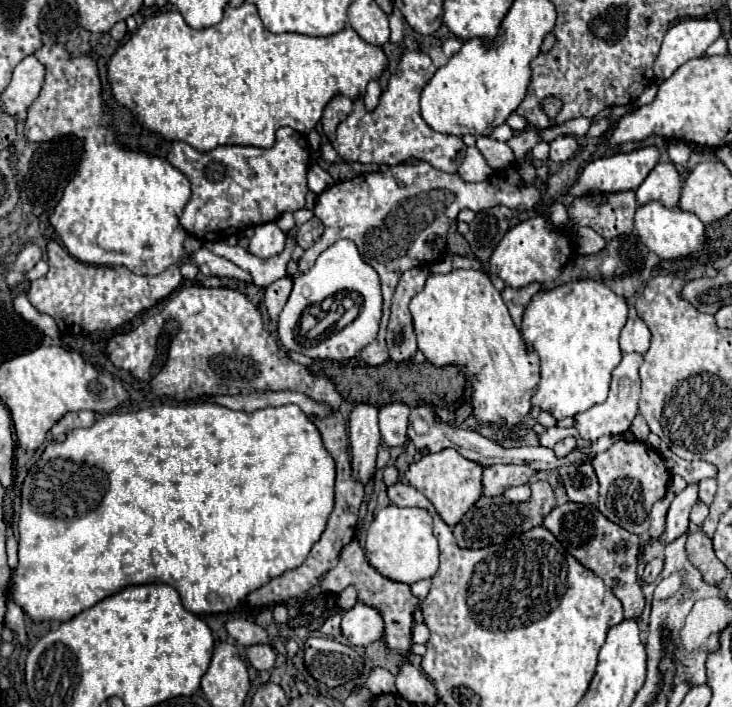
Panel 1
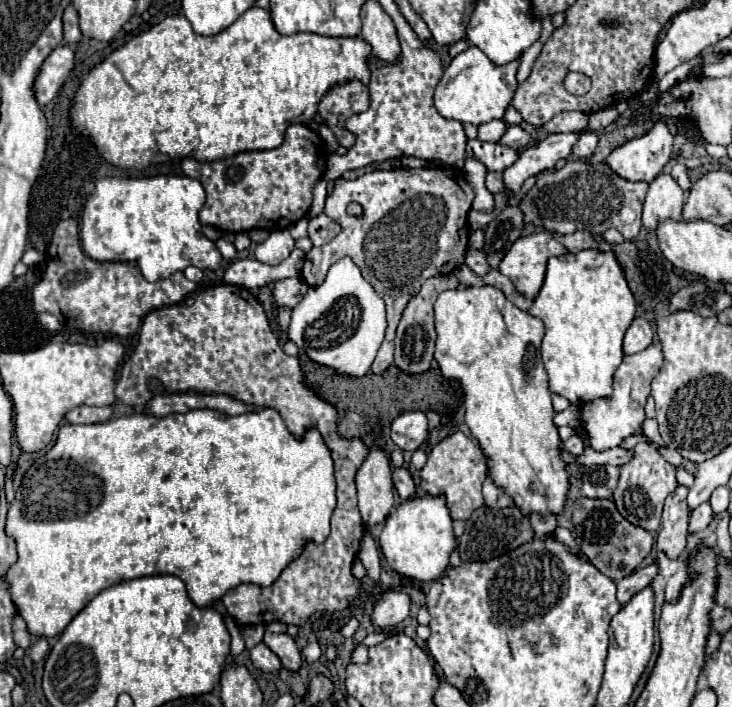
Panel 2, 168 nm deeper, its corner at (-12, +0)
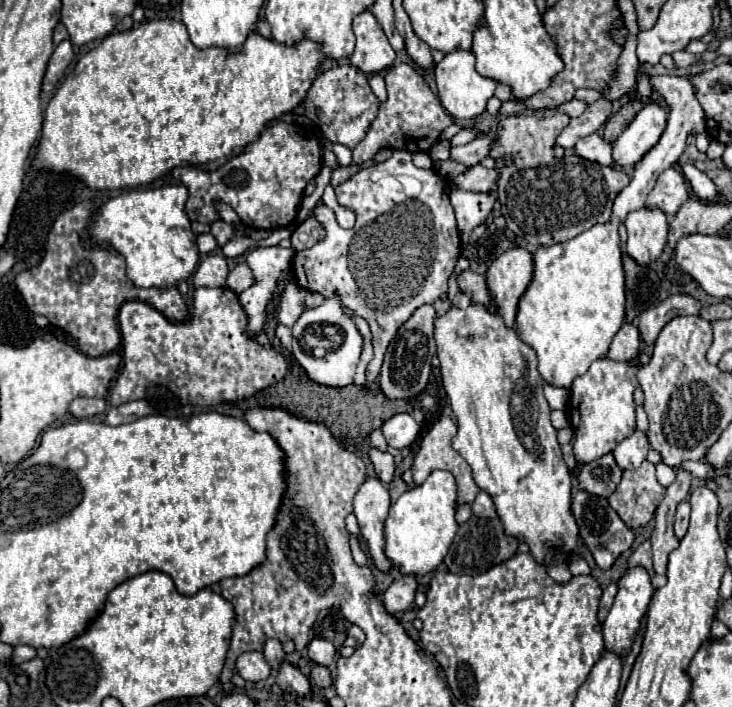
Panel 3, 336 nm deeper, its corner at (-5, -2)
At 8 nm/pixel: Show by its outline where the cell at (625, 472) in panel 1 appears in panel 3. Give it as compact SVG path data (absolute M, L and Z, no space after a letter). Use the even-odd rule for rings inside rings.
M643 461L639 469L623 471L621 483L609 497L609 505L627 527L637 529L645 527L653 519L663 495L665 489L657 483L655 465Z

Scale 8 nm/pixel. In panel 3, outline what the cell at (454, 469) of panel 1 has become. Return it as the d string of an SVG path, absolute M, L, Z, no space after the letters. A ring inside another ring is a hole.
M439 417L439 421L429 429L429 433L423 437L421 441L421 447L417 451L417 457L415 457L415 463L411 467L413 471L413 481L415 485L423 485L425 479L437 471L437 469L443 469L443 471L449 471L453 477L455 477L455 483L457 483L457 507L465 505L465 503L473 503L477 493L479 493L479 487L475 485L473 477L471 477L471 469L467 465L467 461L451 447L451 441L455 437L455 423L449 419L449 417Z

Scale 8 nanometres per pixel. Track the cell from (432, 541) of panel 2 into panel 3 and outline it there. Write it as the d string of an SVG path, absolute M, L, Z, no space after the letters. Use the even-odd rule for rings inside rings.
M433 471L419 487L405 491L389 509L385 521L385 555L393 563L393 569L401 575L427 575L435 571L455 533L455 481L447 471Z

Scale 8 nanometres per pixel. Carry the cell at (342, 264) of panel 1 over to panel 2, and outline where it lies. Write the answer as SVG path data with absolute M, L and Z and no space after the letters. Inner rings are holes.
M344 257L338 263L334 263L322 285L308 289L302 301L292 309L292 321L288 329L290 341L294 341L300 349L304 349L312 361L350 377L364 377L368 373L384 341L384 333L386 333L384 301L376 295L372 285L360 275L360 269L352 263L350 257ZM346 297L356 299L360 309L360 321L356 325L356 333L352 331L344 341L346 311L340 309L338 303Z

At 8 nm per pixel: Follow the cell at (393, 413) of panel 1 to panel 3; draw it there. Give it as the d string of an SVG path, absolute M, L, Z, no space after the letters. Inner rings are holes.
M399 413L391 419L387 419L381 427L387 443L395 449L405 449L409 447L417 435L419 435L419 425L409 413Z

